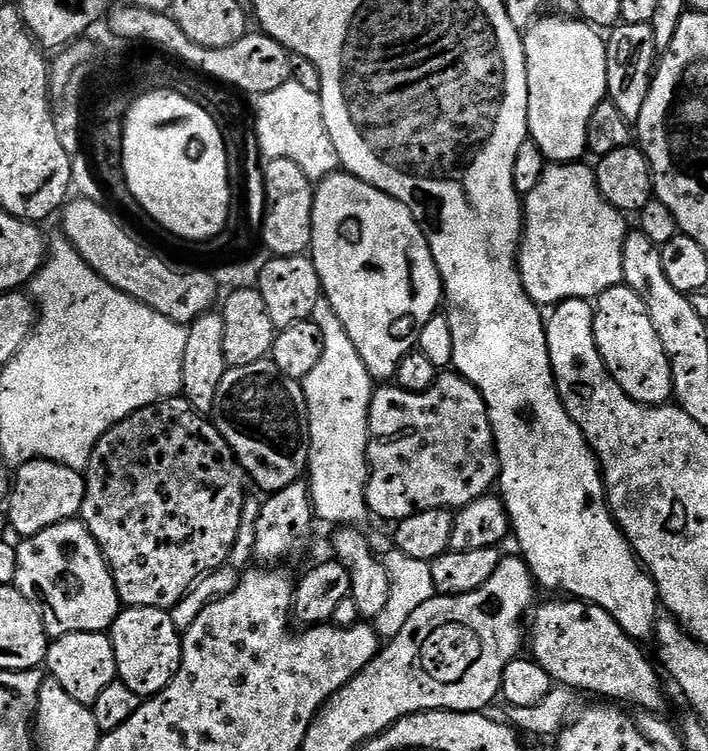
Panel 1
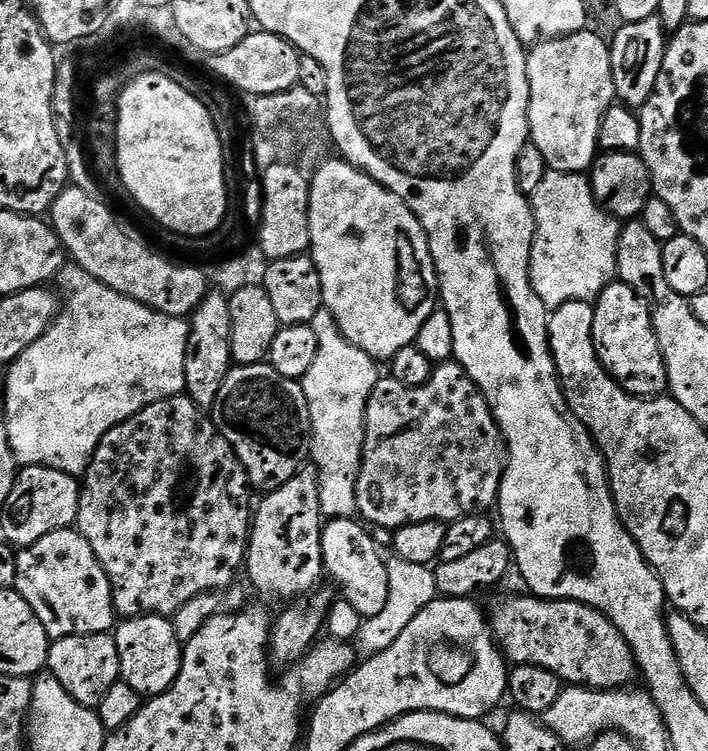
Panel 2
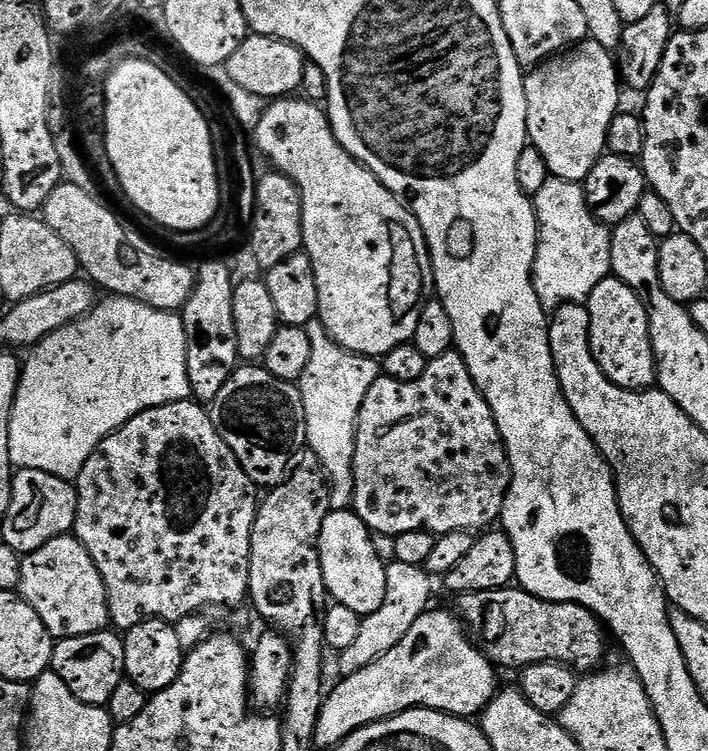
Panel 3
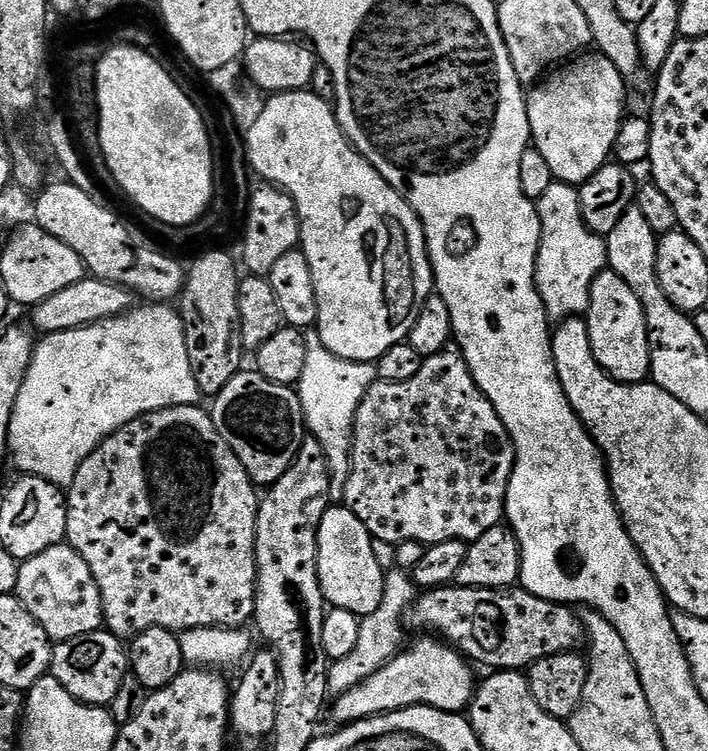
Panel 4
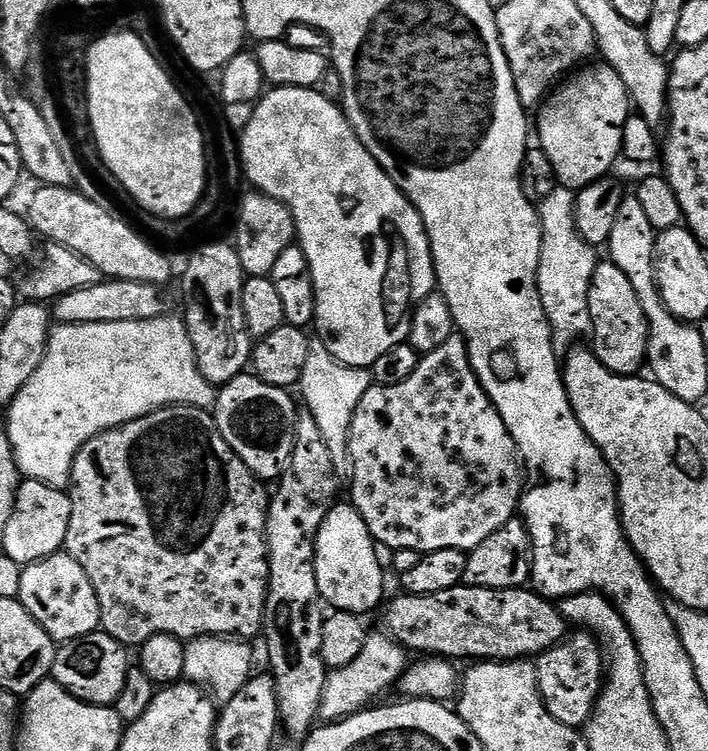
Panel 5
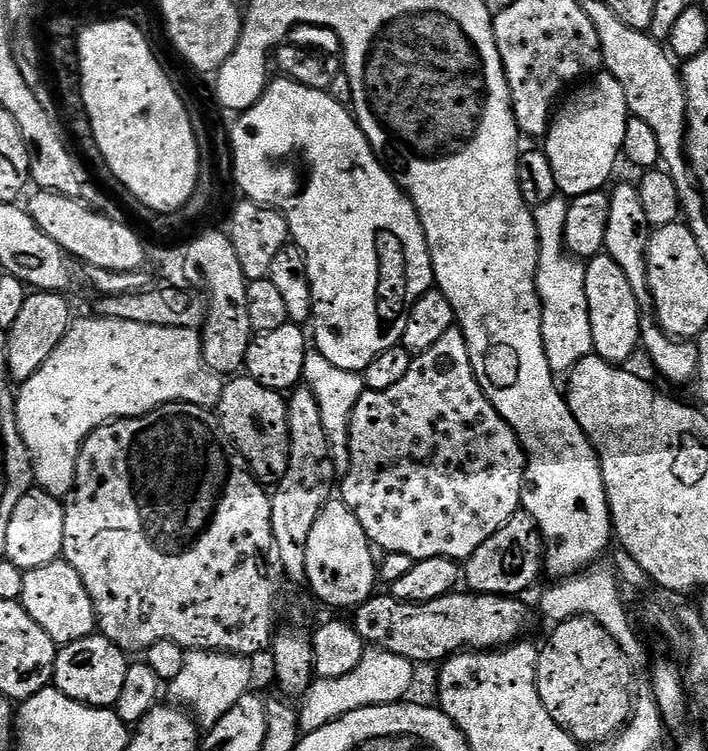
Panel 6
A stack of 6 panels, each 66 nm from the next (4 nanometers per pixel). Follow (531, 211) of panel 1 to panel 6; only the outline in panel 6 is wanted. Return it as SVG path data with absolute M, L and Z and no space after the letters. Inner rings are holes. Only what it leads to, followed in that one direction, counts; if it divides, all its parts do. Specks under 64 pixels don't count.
M561 195L550 198L550 202L542 202L532 214L538 234L538 266L536 267L536 293L540 295L542 306L542 346L546 350L546 362L550 362L550 370L554 374L571 373L572 367L582 362L594 352L594 334L590 330L590 306L586 302L586 270L587 263L568 251L564 244L566 234L566 210L568 200Z

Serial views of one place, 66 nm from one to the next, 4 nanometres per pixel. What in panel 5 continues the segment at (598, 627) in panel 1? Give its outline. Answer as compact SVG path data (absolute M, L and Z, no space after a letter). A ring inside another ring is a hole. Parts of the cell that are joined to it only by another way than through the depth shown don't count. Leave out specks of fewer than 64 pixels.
M462 583L450 590L438 590L438 594L399 595L392 601L389 599L383 605L382 628L387 635L412 654L431 654L433 657L447 658L452 662L457 662L456 660L462 659L463 656L469 656L469 661L472 662L522 660L535 658L540 653L550 650L566 635L566 629L564 629L566 621L561 616L559 607L549 597L541 596L539 592L529 590L527 587L494 590L493 588L471 588L470 585Z

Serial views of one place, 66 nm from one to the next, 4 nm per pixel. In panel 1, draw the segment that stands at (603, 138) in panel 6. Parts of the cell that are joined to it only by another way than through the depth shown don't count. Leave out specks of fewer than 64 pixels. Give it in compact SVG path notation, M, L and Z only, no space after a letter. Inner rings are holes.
M548 18L523 33L526 70L528 71L528 134L542 150L545 161L553 164L575 164L588 152L588 127L594 110L608 95L605 37L580 18Z

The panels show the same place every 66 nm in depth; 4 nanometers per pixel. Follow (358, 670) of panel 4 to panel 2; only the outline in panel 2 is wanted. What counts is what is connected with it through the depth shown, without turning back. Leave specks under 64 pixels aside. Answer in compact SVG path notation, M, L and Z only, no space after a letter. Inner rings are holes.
M392 558L386 563L386 578L390 586L390 594L386 594L386 606L379 614L367 617L361 623L358 637L358 648L365 657L375 656L377 652L386 650L398 642L402 630L430 606L430 602L437 599L436 574L429 565L418 566L414 562L402 562Z

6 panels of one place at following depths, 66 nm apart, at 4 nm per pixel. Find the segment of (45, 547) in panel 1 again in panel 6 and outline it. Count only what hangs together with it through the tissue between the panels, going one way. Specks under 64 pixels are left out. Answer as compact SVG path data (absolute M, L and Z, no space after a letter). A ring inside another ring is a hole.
M62 558L46 566L27 569L19 601L30 618L34 618L34 622L38 622L38 626L42 626L42 630L46 630L46 634L50 634L50 638L58 646L78 642L97 631L90 594L86 594L86 586L82 586L78 570L74 570L74 566L70 566Z

